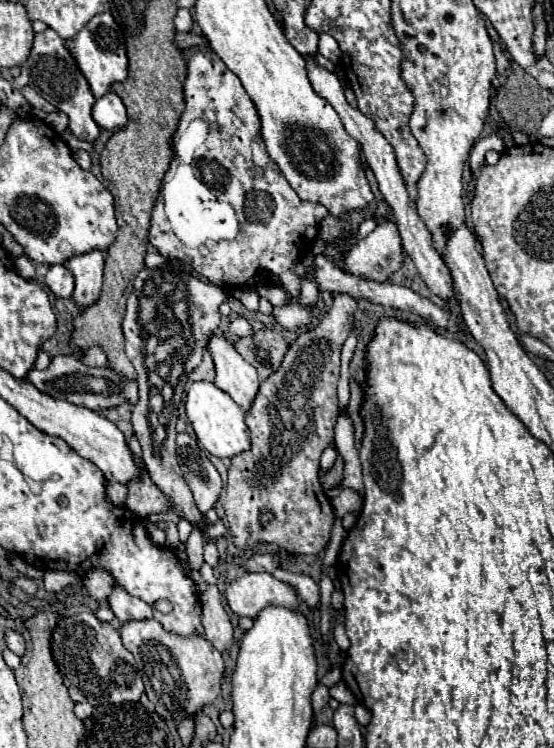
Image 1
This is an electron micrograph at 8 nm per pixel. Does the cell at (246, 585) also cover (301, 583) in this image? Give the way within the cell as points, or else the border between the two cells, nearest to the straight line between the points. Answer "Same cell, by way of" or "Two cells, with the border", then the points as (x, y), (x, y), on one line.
Two cells, with the border (273, 574), (276, 579), (292, 585), (296, 590), (298, 599), (301, 601)

